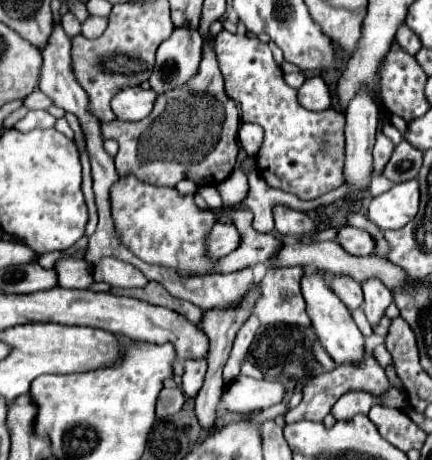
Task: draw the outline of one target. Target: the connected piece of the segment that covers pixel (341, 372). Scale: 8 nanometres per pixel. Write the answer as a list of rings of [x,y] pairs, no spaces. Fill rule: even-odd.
[[[366,353],[366,361],[362,361],[362,365],[338,365],[338,367],[336,367],[334,371],[330,371],[330,373],[314,375],[314,377],[308,381],[308,385],[304,387],[304,399],[302,399],[302,403],[300,403],[298,407],[290,409],[290,411],[284,415],[284,421],[286,421],[286,425],[296,423],[296,421],[302,421],[302,419],[308,419],[308,421],[322,421],[322,419],[330,413],[332,405],[334,405],[344,393],[348,393],[348,391],[366,391],[366,393],[370,393],[370,395],[374,395],[374,397],[380,397],[380,395],[384,395],[388,389],[390,389],[390,383],[388,383],[388,377],[386,377],[384,369],[376,363],[376,359],[374,359],[370,353]]]

